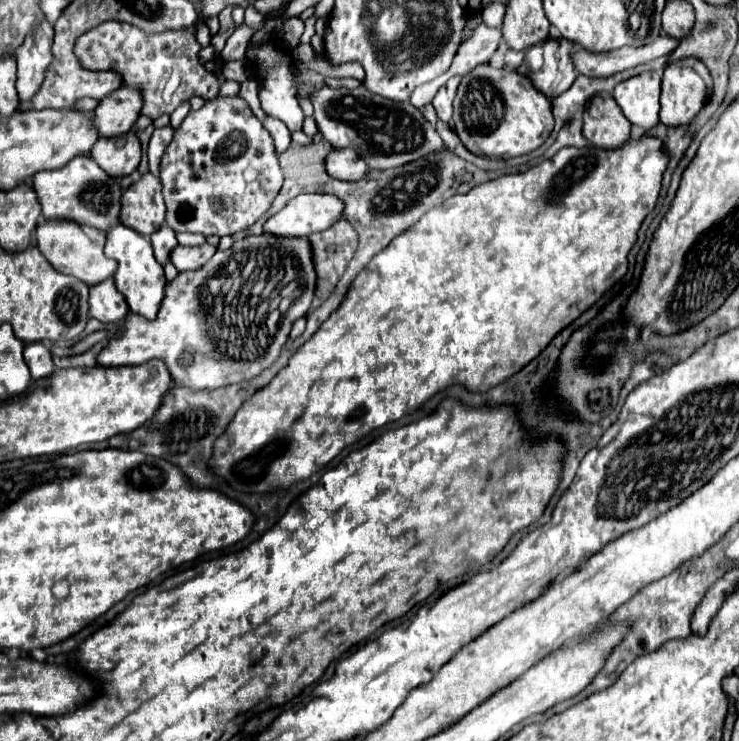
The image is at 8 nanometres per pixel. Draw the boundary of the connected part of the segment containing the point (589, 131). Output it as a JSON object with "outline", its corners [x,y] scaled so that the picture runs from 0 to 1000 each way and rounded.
{"outline":[[[824,126],[800,134],[789,158],[792,188],[811,201],[835,201],[854,188],[854,166],[838,150],[838,142]]]}

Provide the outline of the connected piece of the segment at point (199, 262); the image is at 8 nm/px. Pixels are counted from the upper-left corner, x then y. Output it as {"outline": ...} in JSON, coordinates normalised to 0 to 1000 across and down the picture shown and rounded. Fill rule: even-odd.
{"outline":[[[275,328],[267,333],[256,333],[256,331],[240,331],[231,341],[231,355],[240,360],[240,366],[261,366],[275,360],[288,344],[291,344],[294,333]]]}

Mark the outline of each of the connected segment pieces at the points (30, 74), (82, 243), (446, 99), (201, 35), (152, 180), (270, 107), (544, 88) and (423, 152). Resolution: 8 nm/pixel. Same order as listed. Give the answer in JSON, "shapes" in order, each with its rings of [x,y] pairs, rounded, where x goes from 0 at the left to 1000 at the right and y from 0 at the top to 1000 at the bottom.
{"shapes":[[[[64,28],[23,69],[23,126],[28,134],[26,150],[39,147],[45,128],[55,120],[61,96],[72,82],[69,58],[72,58],[72,36]]],[[[58,298],[50,306],[47,320],[50,320],[50,336],[80,368],[99,371],[118,385],[137,382],[156,368],[156,352],[142,347],[139,341],[142,317],[137,312],[129,312],[126,306],[112,306],[107,301],[85,301],[85,298]]],[[[610,104],[594,123],[591,123],[591,128],[589,128],[589,134],[586,134],[586,144],[589,144],[589,150],[591,150],[591,158],[597,161],[597,163],[602,163],[602,166],[608,166],[610,163],[610,152],[613,152],[613,134],[616,134],[616,128],[618,128],[618,117],[621,117],[621,112],[624,112],[624,104]]],[[[271,27],[265,28],[264,35],[265,35],[267,54],[269,55],[269,58],[275,65],[281,62],[287,51],[287,47],[284,45],[281,35]]],[[[199,233],[166,258],[164,301],[180,312],[202,320],[223,298],[223,271],[218,263],[218,244]]],[[[361,55],[353,61],[340,58],[334,66],[334,80],[342,85],[342,93],[353,104],[353,117],[350,117],[350,136],[353,144],[361,155],[380,161],[391,177],[407,175],[411,163],[411,154],[407,144],[402,142],[402,120],[399,120],[399,104],[394,99],[394,88],[386,82],[386,69],[372,58]]],[[[740,53],[735,58],[735,90],[716,99],[724,120],[729,120],[743,134],[765,126],[781,107],[778,90],[773,90],[773,80],[767,74],[767,69],[773,69],[773,61],[773,55]]],[[[434,117],[418,128],[426,144],[426,163],[434,182],[453,201],[478,201],[497,215],[502,228],[535,228],[567,217],[583,206],[599,204],[599,188],[591,174],[572,158],[572,152],[551,139],[518,134],[494,117],[483,120],[445,120]]]]}

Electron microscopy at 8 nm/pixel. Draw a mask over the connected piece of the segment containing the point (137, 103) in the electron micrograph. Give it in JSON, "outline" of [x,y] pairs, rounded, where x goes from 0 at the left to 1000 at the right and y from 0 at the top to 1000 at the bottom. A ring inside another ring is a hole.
{"outline":[[[161,117],[145,128],[126,147],[131,182],[145,188],[177,177],[188,158],[188,144],[194,144],[194,134],[188,134],[188,123],[180,117]]]}

